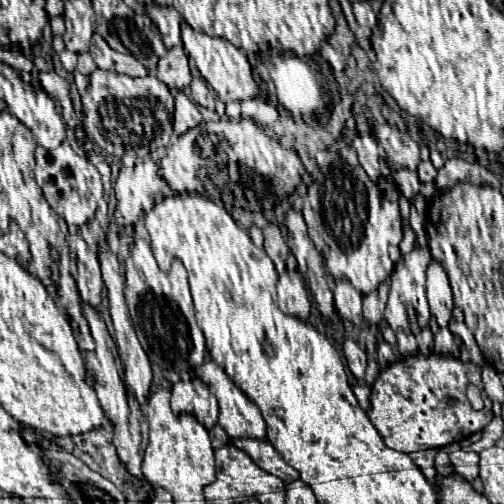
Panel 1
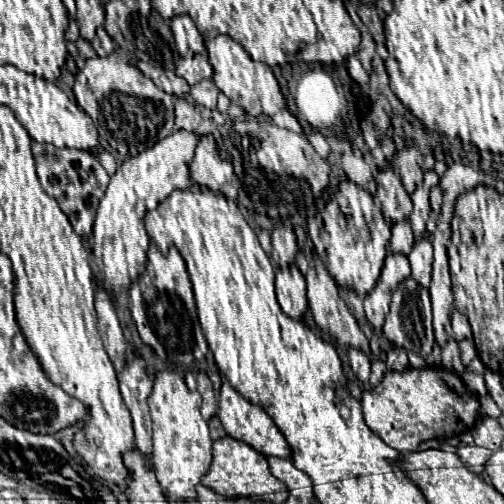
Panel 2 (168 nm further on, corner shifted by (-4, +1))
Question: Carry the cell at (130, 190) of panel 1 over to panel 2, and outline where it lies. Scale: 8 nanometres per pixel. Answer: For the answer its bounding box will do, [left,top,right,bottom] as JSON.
[94,132,200,294]

